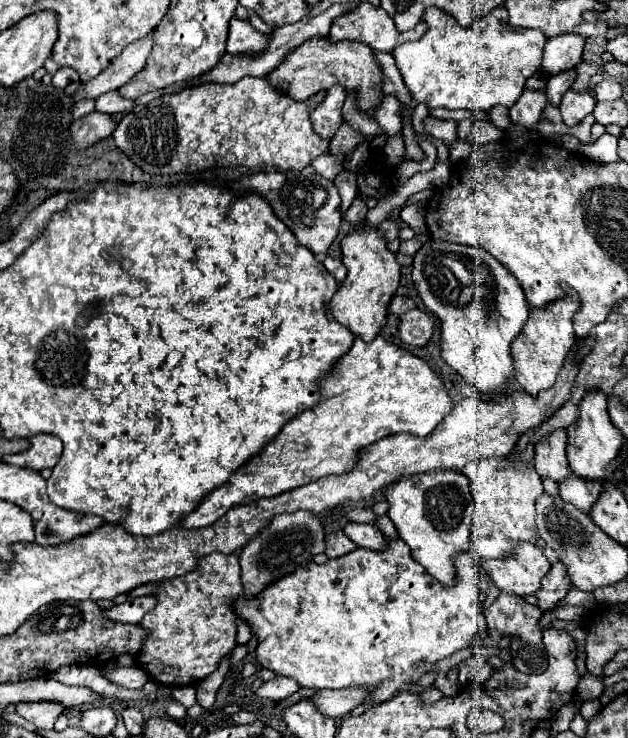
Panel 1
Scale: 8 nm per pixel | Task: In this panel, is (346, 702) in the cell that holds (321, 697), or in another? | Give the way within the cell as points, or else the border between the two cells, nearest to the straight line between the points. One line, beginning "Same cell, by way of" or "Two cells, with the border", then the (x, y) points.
Same cell, by way of (333, 701)

